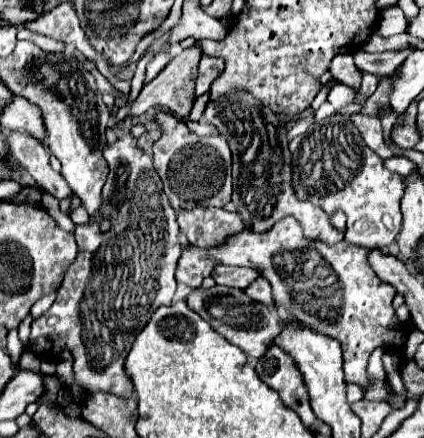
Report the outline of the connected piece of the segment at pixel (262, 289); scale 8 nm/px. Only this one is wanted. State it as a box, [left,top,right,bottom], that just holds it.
[243,278,273,306]

